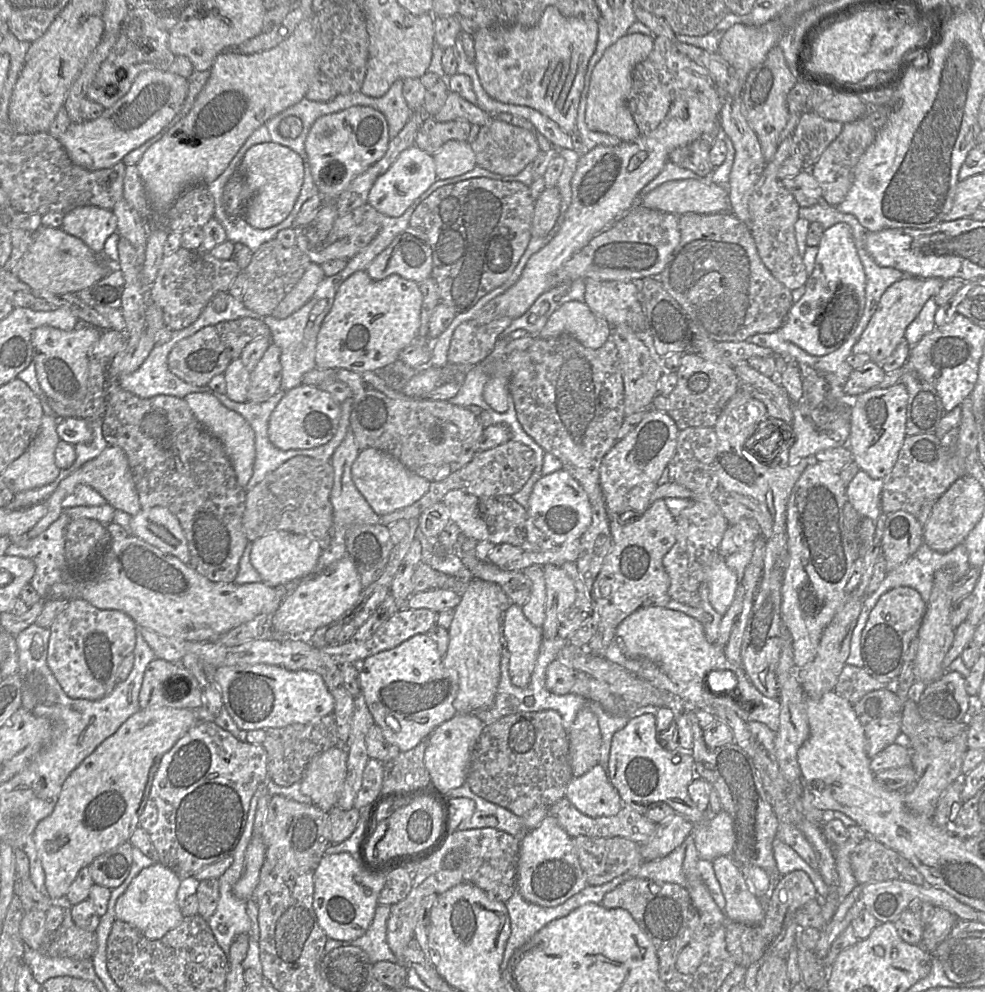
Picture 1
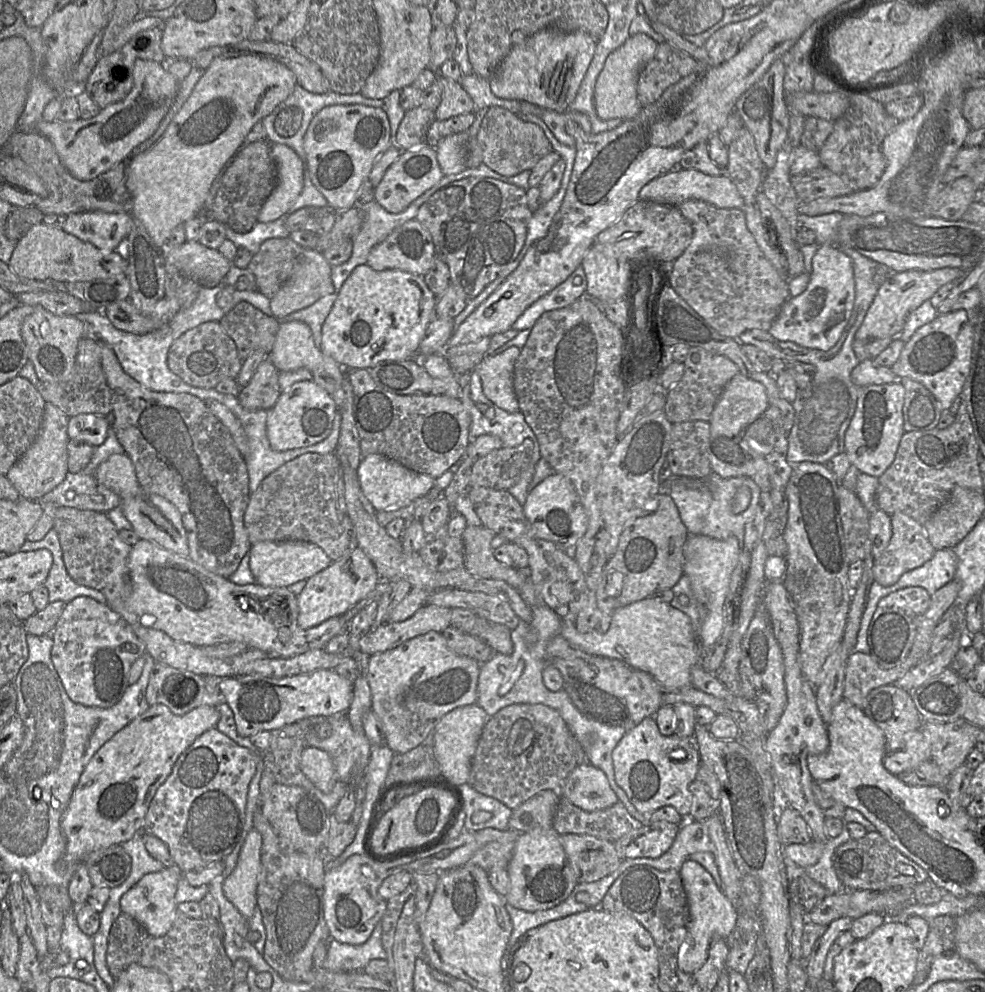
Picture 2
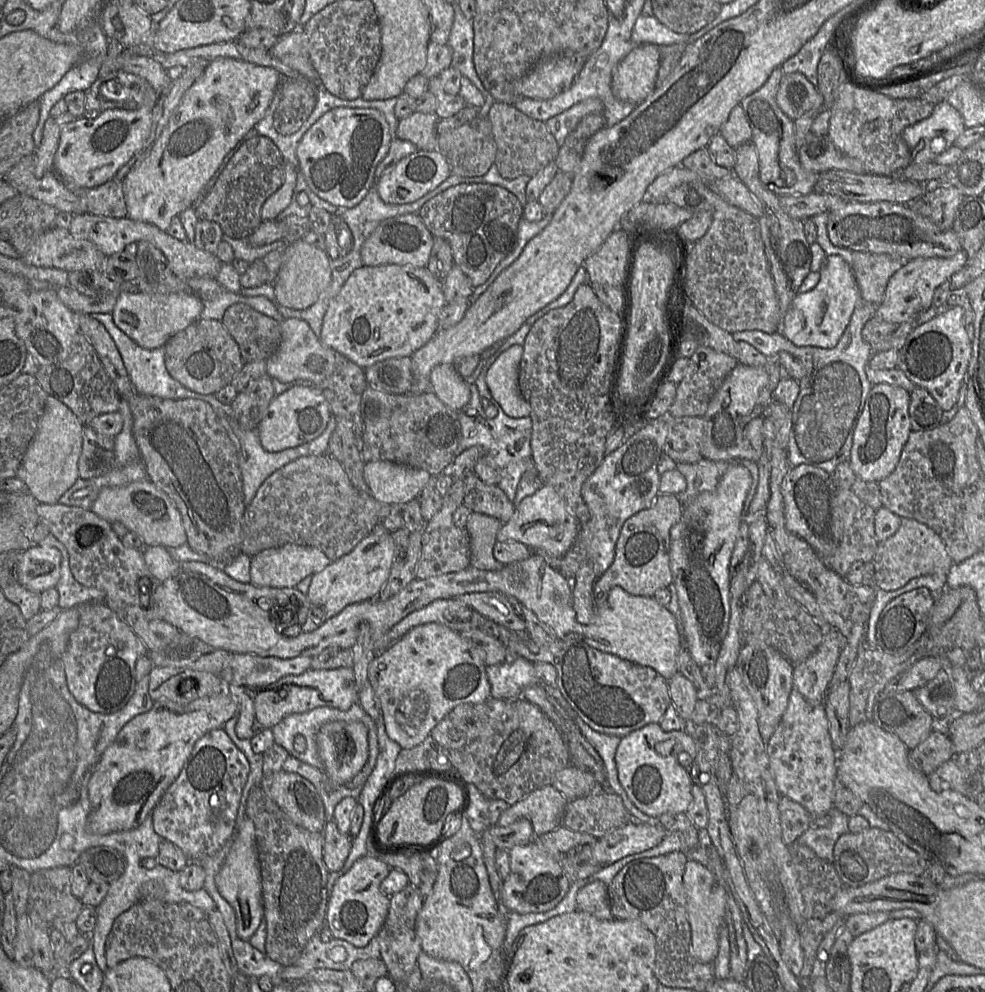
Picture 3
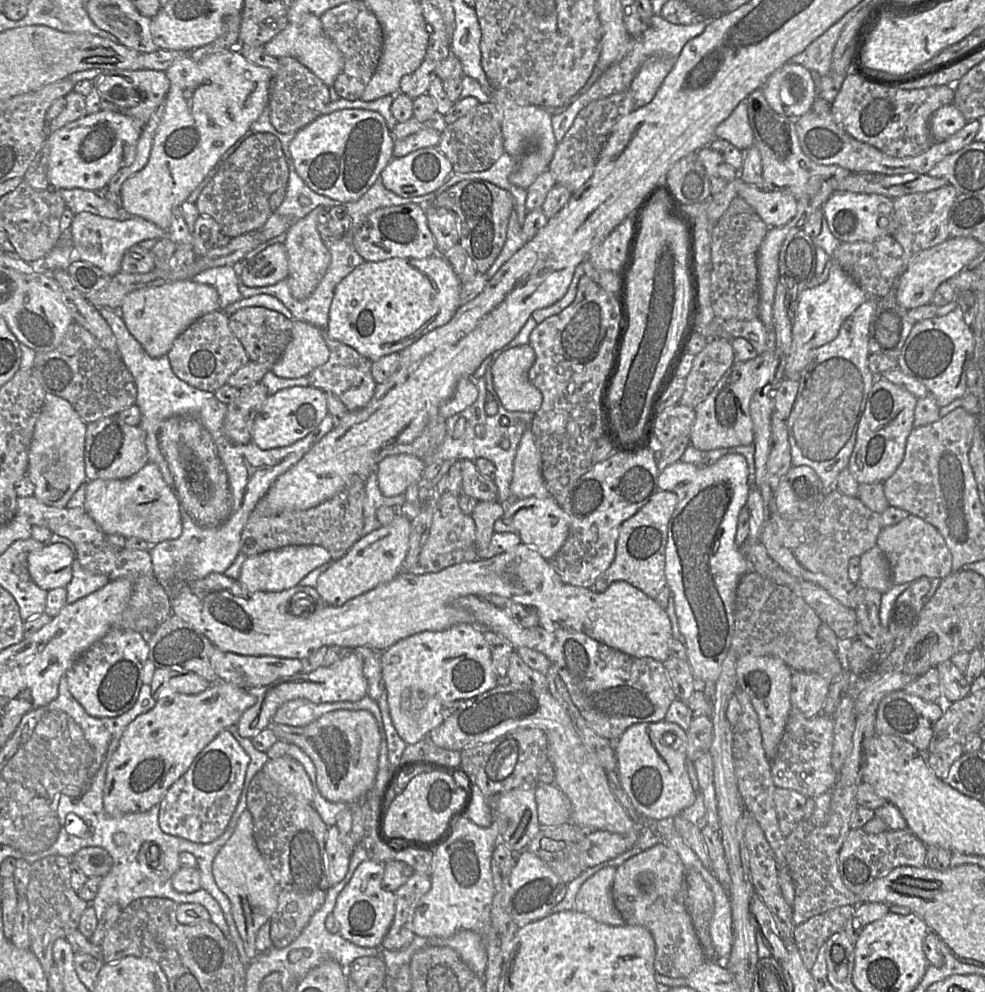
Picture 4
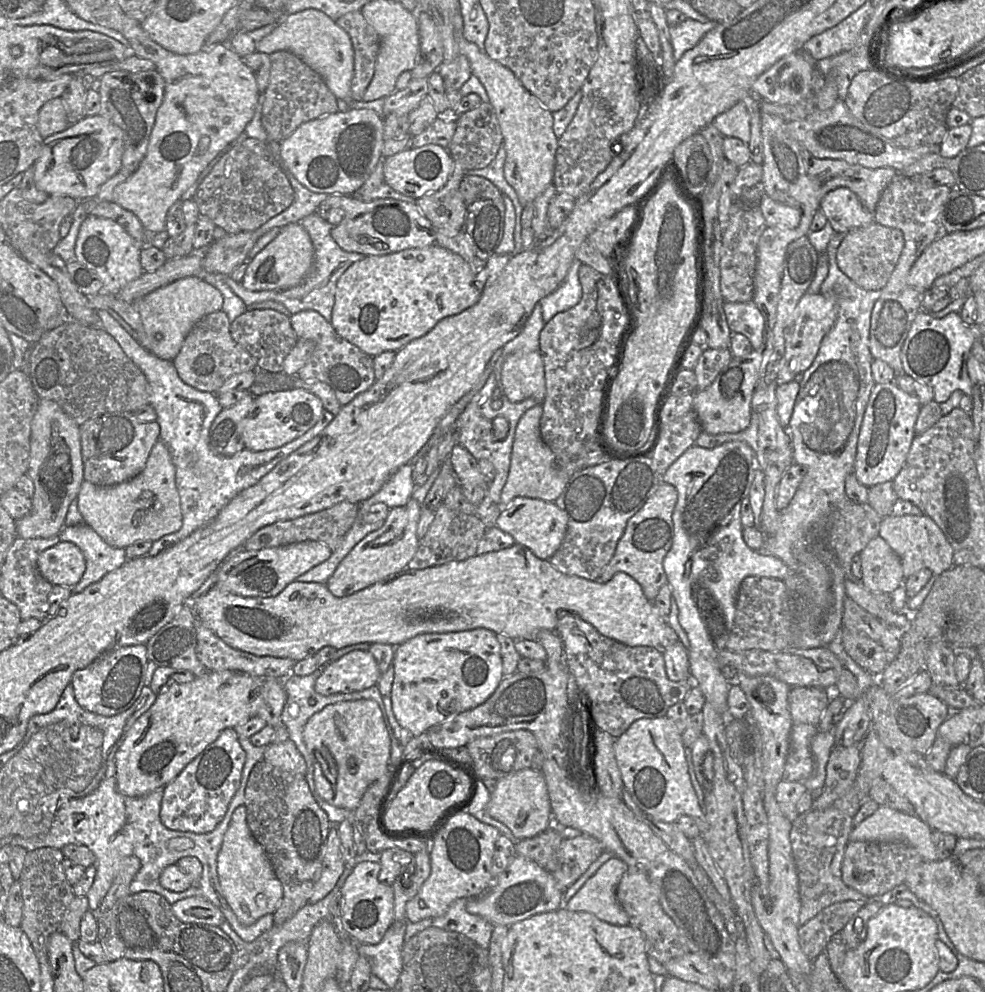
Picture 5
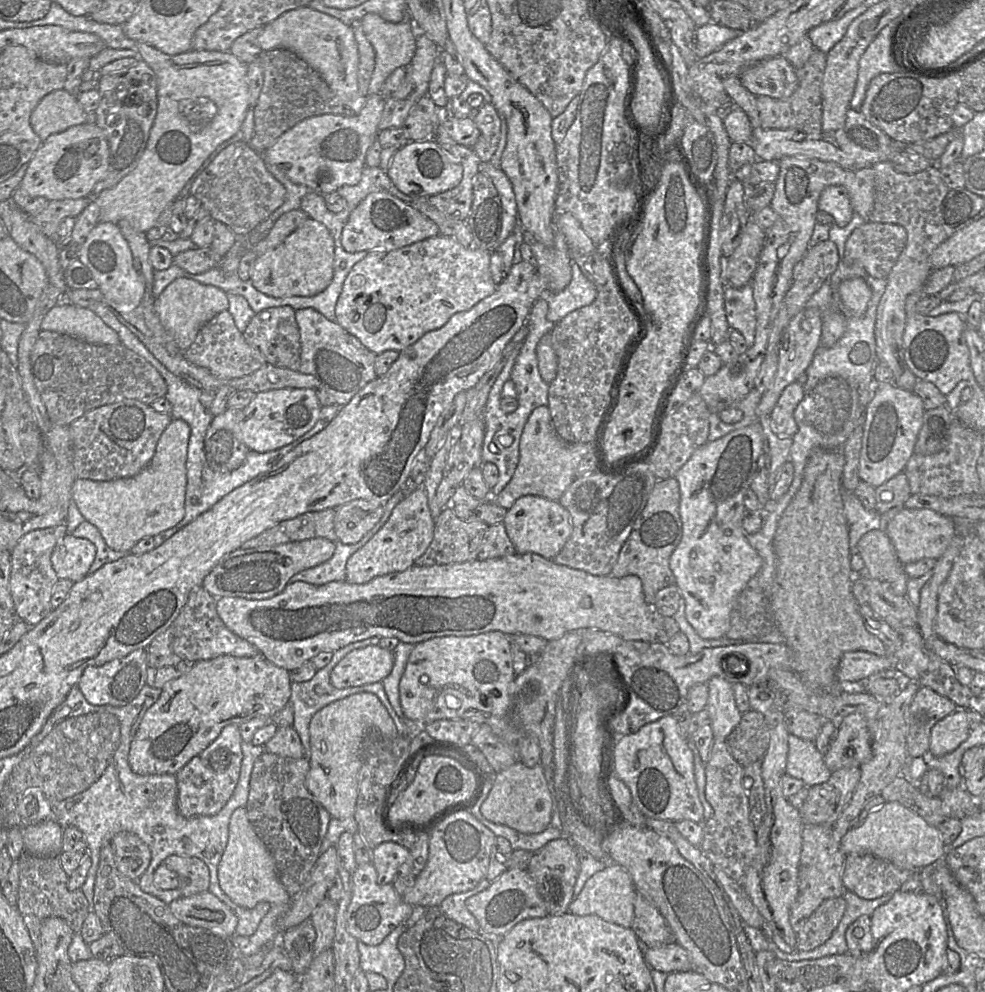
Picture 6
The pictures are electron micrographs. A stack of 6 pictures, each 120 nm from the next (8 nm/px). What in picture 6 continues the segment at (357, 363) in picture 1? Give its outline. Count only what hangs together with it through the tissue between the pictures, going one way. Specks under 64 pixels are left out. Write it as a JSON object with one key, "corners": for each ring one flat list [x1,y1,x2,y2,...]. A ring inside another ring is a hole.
{"corners":[[438,234,413,244,395,250,373,250,367,256,357,262,347,275,341,294,338,298,335,314,339,323,350,334,357,337,361,343,375,354,381,354,387,350,402,351,420,339,425,333,442,327,457,312,469,310,478,302,494,293,497,285,491,275,490,260,492,252,465,247,451,237]]}

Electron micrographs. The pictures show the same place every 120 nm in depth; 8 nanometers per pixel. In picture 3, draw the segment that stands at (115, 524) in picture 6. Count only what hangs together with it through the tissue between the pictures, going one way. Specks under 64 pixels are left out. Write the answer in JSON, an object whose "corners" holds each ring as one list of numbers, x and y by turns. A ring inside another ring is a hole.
{"corners":[[148,478,118,487,102,488,91,510,110,524,122,523,128,531,138,535,145,546,176,548,187,543,180,511,168,495]]}

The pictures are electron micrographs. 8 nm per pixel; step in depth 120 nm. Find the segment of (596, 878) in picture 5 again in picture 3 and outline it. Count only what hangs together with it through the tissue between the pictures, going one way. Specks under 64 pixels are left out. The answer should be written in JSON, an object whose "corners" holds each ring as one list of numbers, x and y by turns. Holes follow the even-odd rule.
{"corners":[[600,880,580,889,576,895,578,910,588,912,600,920,613,920,608,899,608,886]]}

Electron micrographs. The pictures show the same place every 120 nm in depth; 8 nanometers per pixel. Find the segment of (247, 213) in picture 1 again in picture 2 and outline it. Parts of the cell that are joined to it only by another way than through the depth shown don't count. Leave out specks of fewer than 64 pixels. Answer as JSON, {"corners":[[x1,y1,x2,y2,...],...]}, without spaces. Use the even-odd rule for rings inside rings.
{"corners":[[271,144,270,147,276,163,277,184,258,214,260,223,273,222,285,215,304,185,302,161,296,152,284,144]]}

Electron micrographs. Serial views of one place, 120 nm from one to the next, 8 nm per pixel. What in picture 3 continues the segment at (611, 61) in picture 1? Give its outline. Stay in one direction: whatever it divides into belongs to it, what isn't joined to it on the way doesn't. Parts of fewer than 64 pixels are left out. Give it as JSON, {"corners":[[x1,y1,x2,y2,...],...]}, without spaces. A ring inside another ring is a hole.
{"corners":[[645,43,634,47,613,71,614,96,634,105,643,102,656,88,659,64,659,46]]}

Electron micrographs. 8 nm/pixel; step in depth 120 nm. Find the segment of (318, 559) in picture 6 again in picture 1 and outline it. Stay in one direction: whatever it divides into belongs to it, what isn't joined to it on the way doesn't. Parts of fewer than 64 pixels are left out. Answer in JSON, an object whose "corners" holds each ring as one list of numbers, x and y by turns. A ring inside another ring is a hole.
{"corners":[[274,531,252,542,250,562,261,576,262,582,276,588,314,575,321,552,319,544,306,536,287,531]]}

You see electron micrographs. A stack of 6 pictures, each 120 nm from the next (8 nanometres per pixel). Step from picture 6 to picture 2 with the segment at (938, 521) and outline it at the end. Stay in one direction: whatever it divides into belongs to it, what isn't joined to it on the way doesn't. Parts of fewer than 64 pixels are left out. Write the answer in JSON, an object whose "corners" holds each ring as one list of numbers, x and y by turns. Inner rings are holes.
{"corners":[[896,512,890,517,892,525,891,539,882,554,873,560,872,566,874,581,882,586,895,584,904,573,922,566,936,552,925,533,923,525,902,512]]}

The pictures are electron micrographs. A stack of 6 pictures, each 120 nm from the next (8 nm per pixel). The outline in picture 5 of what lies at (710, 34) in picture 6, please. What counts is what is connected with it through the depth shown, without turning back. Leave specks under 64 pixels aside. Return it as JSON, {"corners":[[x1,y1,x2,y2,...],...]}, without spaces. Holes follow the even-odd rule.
{"corners":[[686,18,680,24,669,26,674,60,678,61,684,52,693,48,716,24,715,21,699,22]]}

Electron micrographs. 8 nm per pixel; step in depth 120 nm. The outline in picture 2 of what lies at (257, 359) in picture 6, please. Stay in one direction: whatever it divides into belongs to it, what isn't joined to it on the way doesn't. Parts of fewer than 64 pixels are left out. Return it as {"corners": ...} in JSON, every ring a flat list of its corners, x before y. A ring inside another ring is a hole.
{"corners":[[207,321,186,331,172,343,167,354,167,366,186,384,212,389,224,379,236,379,242,367,242,360,234,341,219,322]]}

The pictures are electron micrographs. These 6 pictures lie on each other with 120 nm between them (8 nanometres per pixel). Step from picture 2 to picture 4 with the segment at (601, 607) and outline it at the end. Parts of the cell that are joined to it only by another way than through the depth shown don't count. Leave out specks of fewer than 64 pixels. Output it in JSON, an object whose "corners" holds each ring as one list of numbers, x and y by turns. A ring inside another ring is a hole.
{"corners":[[659,490,637,513,620,525,615,558,593,585,595,592,602,593,614,581,623,580,656,599,662,588,667,586,665,550,668,524,677,504,678,496,674,492]]}

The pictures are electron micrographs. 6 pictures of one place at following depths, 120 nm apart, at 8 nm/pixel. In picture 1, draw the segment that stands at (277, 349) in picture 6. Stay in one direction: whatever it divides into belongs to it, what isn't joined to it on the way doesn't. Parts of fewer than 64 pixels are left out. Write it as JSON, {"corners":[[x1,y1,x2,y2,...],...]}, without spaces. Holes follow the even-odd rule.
{"corners":[[251,317,219,322,215,329,232,359,240,358,249,342,260,337,271,338,271,331,264,321]]}

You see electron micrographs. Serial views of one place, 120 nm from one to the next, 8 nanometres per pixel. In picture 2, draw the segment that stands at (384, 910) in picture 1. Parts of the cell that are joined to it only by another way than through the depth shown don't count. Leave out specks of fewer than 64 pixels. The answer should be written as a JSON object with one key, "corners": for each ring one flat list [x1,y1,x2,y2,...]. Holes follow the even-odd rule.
{"corners":[[380,921,370,938,362,945,343,944,331,939,328,943,323,968,340,972,362,971,371,960,386,958,387,954,382,945]]}

